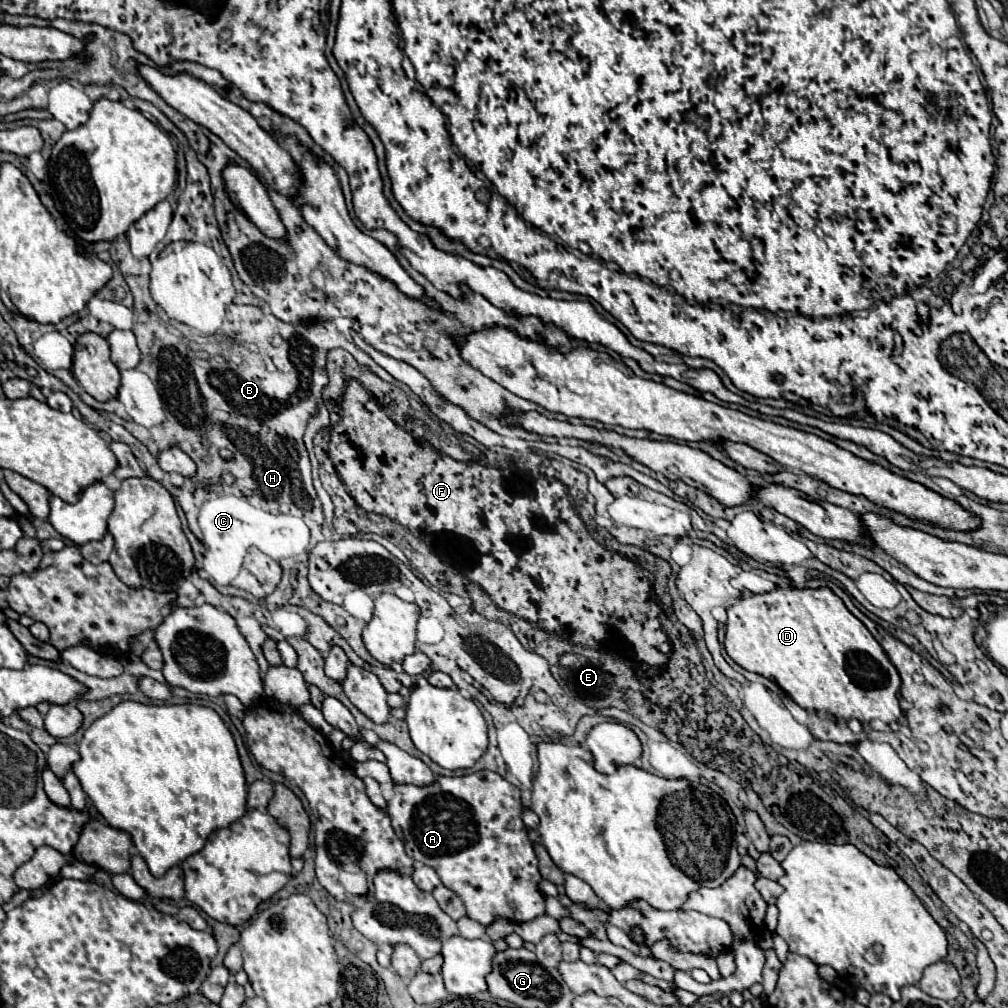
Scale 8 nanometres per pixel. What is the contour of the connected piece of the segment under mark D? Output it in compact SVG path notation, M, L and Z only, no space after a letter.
M827 587L821 589L775 589L771 593L763 593L763 595L751 595L751 597L743 597L737 605L727 609L727 635L725 635L725 651L727 655L741 665L743 669L751 671L751 673L759 673L767 679L773 679L797 705L801 705L803 709L813 709L813 711L827 711L831 713L837 721L849 721L849 719L857 719L859 723L869 723L871 719L881 719L885 725L897 723L903 717L903 709L899 705L899 687L901 687L901 679L899 673L895 671L895 665L887 659L887 653L883 651L883 647L875 641L875 637L869 633L869 629L845 607L845 603Z

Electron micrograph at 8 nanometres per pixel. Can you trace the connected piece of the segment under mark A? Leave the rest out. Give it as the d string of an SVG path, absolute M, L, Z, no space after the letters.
M477 771L463 777L437 777L425 787L395 785L393 791L395 795L387 805L387 815L395 833L403 839L405 853L437 871L441 883L461 897L469 919L487 927L497 917L523 923L545 915L545 899L537 887L541 881L537 857L523 823L521 791L513 783L495 771Z

